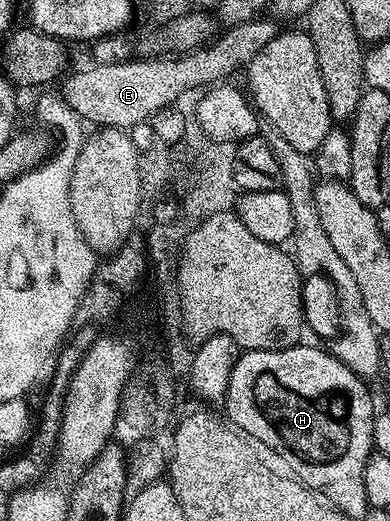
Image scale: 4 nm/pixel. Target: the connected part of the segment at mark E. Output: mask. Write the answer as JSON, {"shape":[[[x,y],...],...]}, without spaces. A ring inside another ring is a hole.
{"shape":[[[257,16],[249,22],[227,27],[220,39],[217,37],[205,48],[185,53],[177,61],[170,59],[173,58],[170,56],[137,57],[136,62],[108,60],[100,64],[104,66],[92,66],[77,74],[69,73],[63,79],[63,100],[85,123],[93,122],[93,127],[109,126],[131,131],[133,126],[152,119],[154,112],[177,103],[187,90],[195,86],[206,88],[211,84],[223,83],[239,66],[240,69],[247,67],[249,60],[258,56],[258,52],[270,44],[278,32],[278,26],[274,24],[276,22],[271,17],[264,17],[268,16]]]}

